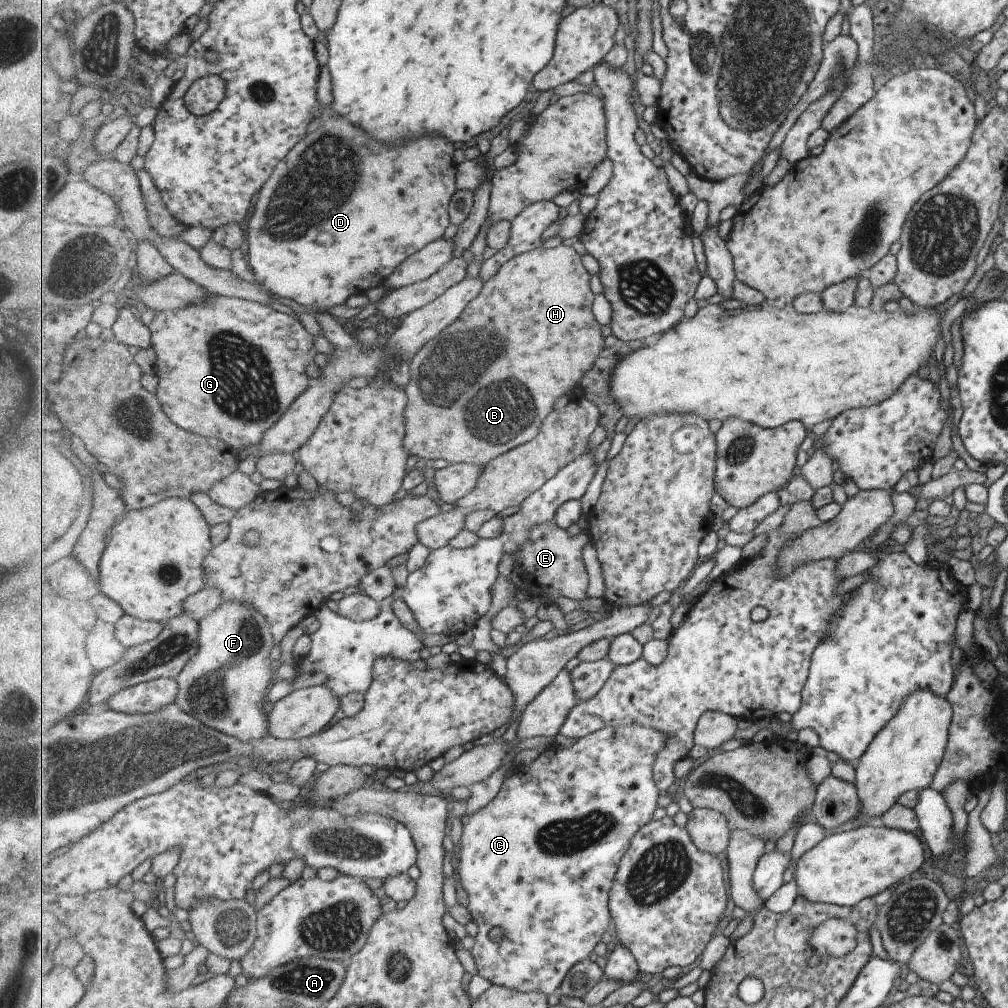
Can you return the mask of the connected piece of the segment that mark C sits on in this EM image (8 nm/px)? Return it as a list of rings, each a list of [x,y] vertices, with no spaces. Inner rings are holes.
[[[635,723],[633,726],[600,730],[587,738],[578,739],[567,748],[554,745],[541,754],[533,764],[516,769],[514,776],[506,780],[503,789],[491,803],[478,812],[464,816],[464,830],[456,856],[459,861],[457,872],[470,899],[469,909],[479,926],[472,954],[478,966],[480,979],[492,981],[494,985],[508,986],[508,988],[514,988],[520,992],[538,991],[546,992],[548,995],[556,994],[556,991],[563,986],[567,976],[571,974],[572,968],[580,961],[588,960],[596,952],[598,944],[604,940],[604,934],[613,931],[611,896],[615,890],[616,876],[619,874],[624,856],[628,855],[636,836],[654,821],[654,811],[660,808],[658,798],[665,793],[655,780],[655,770],[660,752],[664,752],[664,748],[668,748],[670,742],[672,742],[670,734],[662,732],[660,728]],[[498,926],[503,928],[506,934],[501,942],[496,942],[490,936],[490,932]]]

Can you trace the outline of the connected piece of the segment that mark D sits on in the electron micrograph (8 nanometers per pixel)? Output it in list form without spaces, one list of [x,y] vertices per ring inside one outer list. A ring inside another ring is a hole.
[[[331,106],[324,110],[322,117],[323,125],[296,145],[295,150],[279,165],[280,168],[276,170],[276,176],[272,176],[272,180],[267,183],[268,188],[264,188],[260,192],[255,212],[249,220],[249,225],[245,227],[250,243],[249,265],[258,282],[281,297],[295,300],[300,305],[307,307],[308,310],[342,306],[342,304],[348,302],[350,296],[366,294],[370,288],[380,286],[380,284],[384,285],[384,282],[387,282],[390,276],[395,274],[403,262],[412,258],[429,244],[444,238],[446,230],[450,228],[450,224],[453,224],[453,222],[450,222],[450,204],[452,204],[452,198],[455,198],[455,194],[460,190],[457,180],[459,167],[454,162],[455,142],[448,142],[440,136],[426,136],[426,138],[416,140],[412,144],[406,144],[398,150],[396,148],[388,150],[388,148],[380,148],[380,144],[374,142],[370,138],[370,134],[366,134],[360,127],[353,125],[348,118],[345,119],[342,115],[336,113]]]

